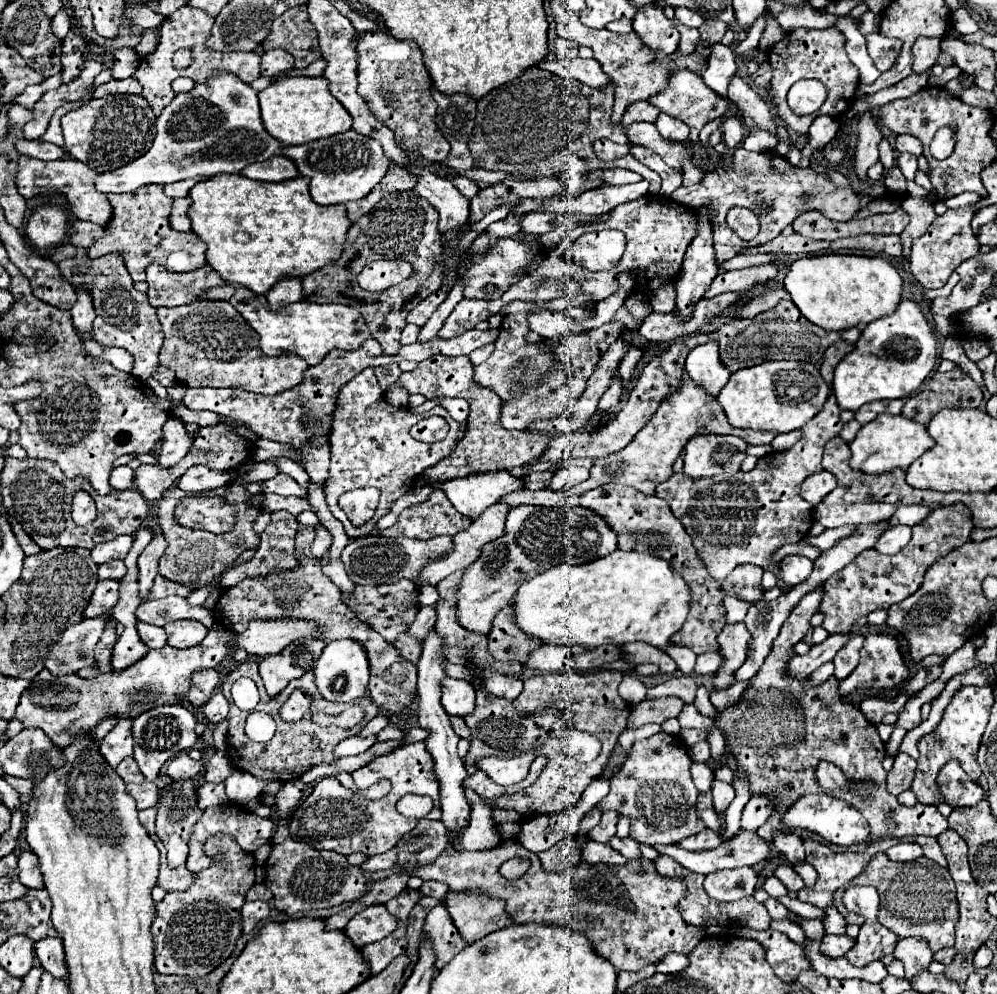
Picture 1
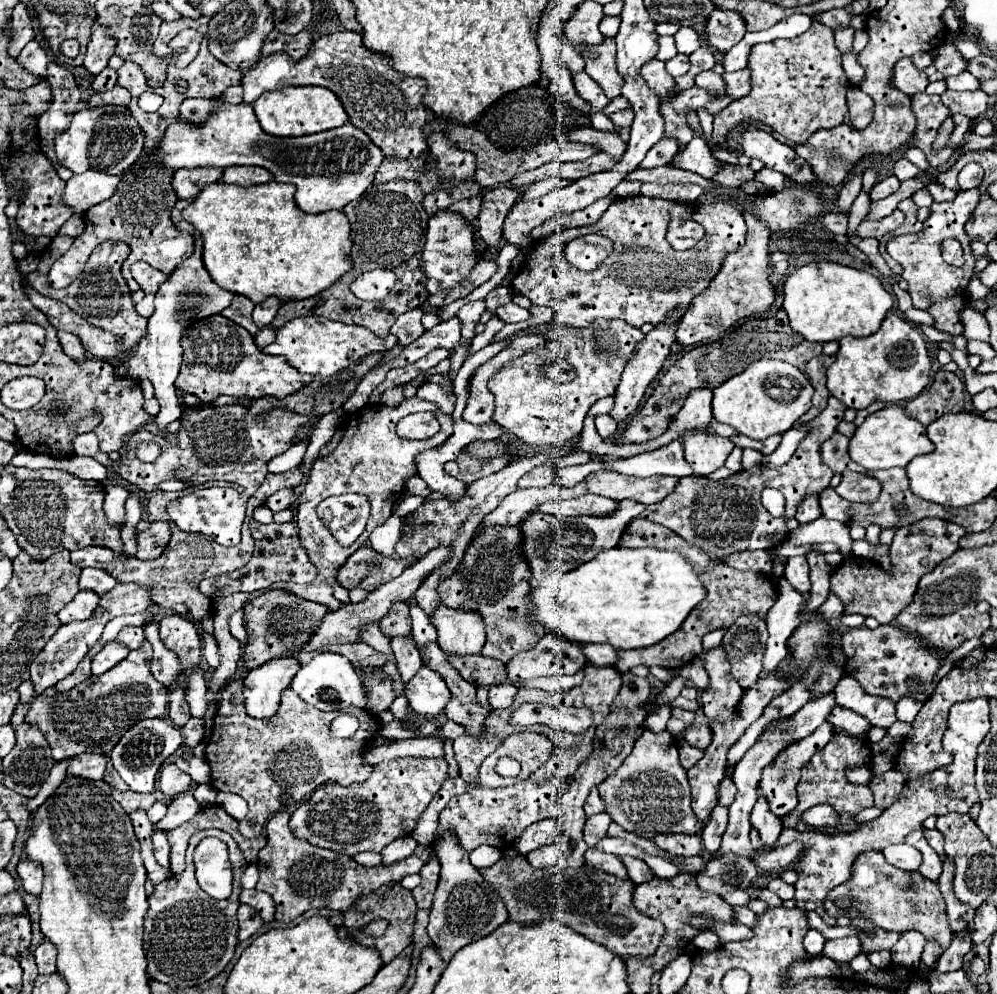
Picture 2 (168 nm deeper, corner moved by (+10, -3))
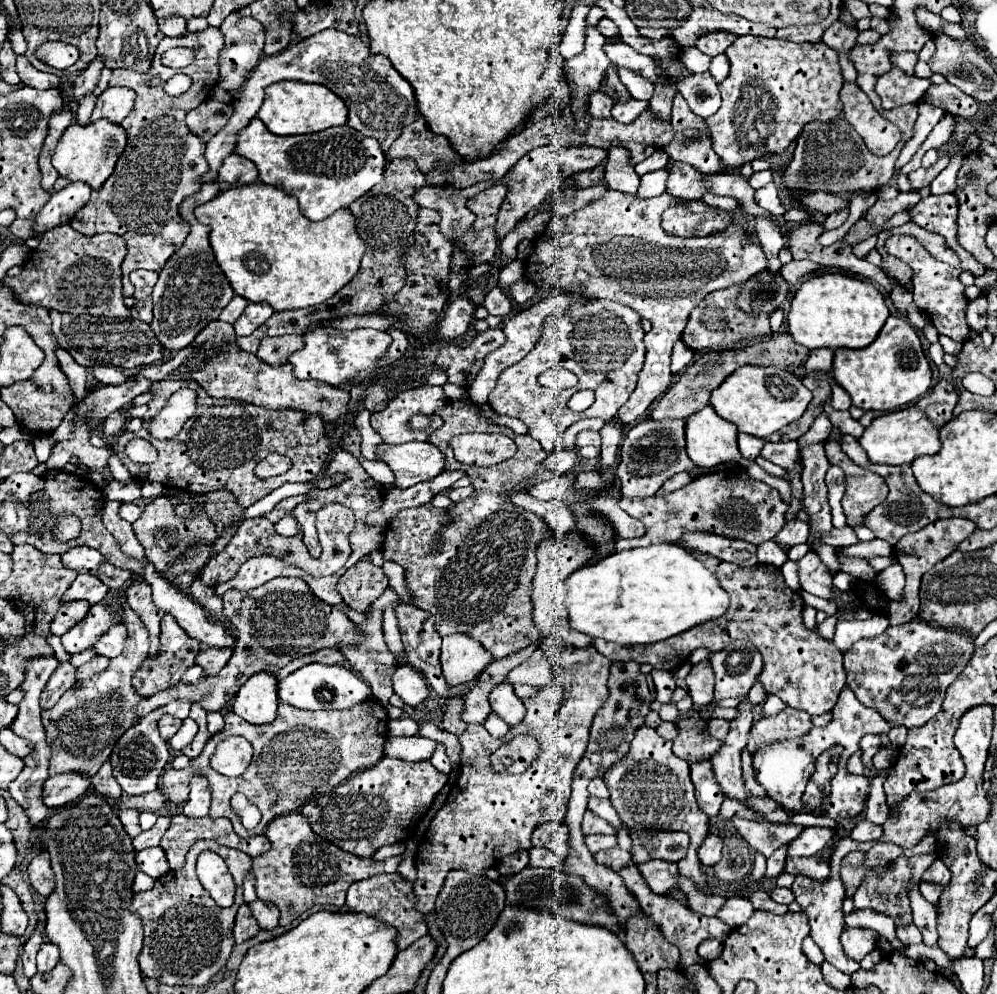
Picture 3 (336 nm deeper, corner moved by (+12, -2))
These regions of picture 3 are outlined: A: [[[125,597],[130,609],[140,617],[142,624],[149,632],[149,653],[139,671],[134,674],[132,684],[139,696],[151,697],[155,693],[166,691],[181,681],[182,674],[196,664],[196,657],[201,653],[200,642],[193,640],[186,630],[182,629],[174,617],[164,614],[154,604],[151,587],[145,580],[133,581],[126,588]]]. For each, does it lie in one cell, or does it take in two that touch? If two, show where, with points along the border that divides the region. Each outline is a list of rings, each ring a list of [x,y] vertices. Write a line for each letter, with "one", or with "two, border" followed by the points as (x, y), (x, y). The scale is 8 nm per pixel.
A: two, border (165, 614), (160, 619), (158, 627), (159, 646), (157, 654), (154, 657), (148, 658)

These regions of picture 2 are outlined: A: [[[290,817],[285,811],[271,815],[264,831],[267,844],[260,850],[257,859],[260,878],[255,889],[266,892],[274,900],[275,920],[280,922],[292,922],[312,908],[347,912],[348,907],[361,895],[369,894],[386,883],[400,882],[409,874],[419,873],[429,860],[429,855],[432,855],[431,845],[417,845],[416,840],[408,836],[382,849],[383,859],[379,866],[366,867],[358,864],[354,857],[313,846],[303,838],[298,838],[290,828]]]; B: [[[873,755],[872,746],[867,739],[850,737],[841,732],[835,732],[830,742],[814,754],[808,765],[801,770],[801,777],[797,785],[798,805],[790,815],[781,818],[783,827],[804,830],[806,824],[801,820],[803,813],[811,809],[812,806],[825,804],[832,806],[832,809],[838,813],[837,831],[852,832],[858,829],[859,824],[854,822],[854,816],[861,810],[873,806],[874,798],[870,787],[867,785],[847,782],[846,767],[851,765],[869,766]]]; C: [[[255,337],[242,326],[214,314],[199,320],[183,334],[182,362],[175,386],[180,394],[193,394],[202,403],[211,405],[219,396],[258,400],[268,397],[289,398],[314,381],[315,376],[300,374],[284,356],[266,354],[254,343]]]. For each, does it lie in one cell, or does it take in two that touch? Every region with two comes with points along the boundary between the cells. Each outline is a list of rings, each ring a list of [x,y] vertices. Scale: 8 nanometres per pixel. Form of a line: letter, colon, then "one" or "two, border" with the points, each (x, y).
A: two, border (416, 844), (410, 855), (391, 863), (382, 863)
B: one
C: one

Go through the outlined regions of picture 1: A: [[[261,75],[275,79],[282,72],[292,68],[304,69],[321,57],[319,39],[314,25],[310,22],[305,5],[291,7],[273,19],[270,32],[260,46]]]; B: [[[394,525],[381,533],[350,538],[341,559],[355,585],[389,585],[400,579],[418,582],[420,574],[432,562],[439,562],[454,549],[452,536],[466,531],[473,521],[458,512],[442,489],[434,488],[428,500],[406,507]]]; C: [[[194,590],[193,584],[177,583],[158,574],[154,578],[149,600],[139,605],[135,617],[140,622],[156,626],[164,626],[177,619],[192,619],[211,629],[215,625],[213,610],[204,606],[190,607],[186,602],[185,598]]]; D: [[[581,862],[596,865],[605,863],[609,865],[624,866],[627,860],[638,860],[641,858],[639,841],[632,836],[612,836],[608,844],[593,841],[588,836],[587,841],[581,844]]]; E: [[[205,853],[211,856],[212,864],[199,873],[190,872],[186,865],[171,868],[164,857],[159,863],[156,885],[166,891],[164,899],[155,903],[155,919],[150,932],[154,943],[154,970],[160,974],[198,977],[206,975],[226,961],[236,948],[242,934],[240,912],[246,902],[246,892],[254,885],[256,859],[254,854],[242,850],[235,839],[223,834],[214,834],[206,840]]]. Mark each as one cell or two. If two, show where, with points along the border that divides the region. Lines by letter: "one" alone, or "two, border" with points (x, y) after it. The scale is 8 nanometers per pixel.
A: two, border (261, 51), (276, 47), (283, 48), (293, 58), (294, 66)
B: two, border (379, 533), (388, 537), (408, 536), (410, 538), (431, 537), (441, 534), (451, 536)
C: two, border (184, 598), (177, 595), (168, 595), (149, 600)
D: two, border (606, 844), (609, 844), (627, 859)
E: two, border (197, 874), (194, 881), (182, 890), (167, 892)

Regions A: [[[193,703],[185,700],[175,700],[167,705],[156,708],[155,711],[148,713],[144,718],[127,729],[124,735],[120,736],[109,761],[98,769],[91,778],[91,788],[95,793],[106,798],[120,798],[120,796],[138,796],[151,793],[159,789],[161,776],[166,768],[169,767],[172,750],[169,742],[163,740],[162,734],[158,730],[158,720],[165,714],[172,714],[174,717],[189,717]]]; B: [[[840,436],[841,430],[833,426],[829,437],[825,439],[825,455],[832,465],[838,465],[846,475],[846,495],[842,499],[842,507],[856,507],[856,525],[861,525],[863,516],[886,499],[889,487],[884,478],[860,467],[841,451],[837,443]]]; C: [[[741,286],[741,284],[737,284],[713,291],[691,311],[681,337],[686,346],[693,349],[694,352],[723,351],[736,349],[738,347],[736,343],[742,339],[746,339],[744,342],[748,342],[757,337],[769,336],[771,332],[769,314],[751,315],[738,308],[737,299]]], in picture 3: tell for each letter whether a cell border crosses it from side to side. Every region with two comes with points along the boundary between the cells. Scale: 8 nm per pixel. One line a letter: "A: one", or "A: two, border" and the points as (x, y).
A: two, border (109, 761), (113, 770), (113, 776), (124, 794)
B: one
C: one

